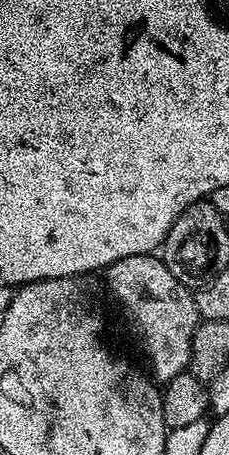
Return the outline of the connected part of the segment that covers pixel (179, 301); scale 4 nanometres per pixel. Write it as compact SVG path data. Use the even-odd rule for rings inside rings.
M154 252L124 256L105 267L105 274L107 288L122 305L122 310L150 361L149 373L162 384L187 373L192 356L192 336L200 321L191 287L176 280L176 276L172 276L170 269Z

